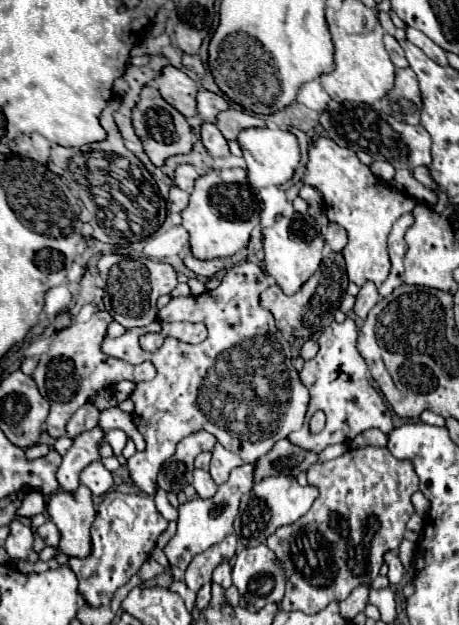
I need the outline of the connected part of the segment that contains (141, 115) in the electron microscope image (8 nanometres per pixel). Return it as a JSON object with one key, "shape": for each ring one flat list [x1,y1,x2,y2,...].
{"shape":[[145,85,141,89,141,99,139,103,133,107,133,127,143,143,143,149,147,153,147,157,151,159,153,165,163,167,165,159,173,157,173,155,183,155,189,153,193,149,193,131,189,127,189,123,185,121,185,117,171,107,159,93,157,87]]}

